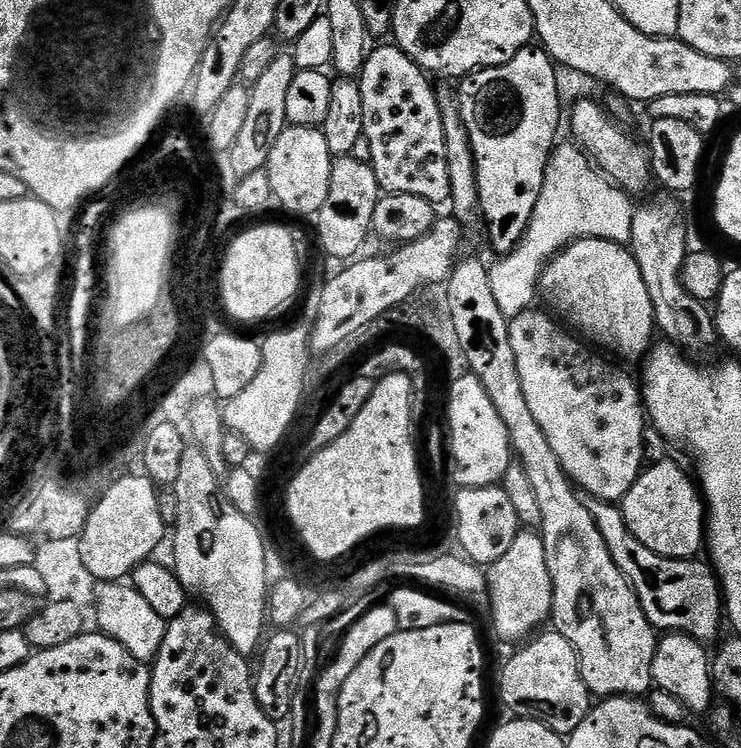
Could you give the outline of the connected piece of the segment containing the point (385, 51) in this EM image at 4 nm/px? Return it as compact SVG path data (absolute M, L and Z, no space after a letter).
M381 43L381 48L373 47L368 53L364 69L360 71L358 77L360 89L362 90L362 118L364 119L364 136L369 139L371 145L371 165L374 174L380 183L380 191L384 194L414 194L414 198L422 198L430 202L433 206L447 205L450 200L450 166L446 166L446 134L444 133L444 123L442 122L442 110L440 109L440 100L436 92L432 89L433 81L429 73L419 68L402 49L396 47L395 43Z

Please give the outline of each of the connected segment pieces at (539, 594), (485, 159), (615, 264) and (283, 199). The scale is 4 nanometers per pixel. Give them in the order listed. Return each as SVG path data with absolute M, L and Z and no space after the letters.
M522 530L518 533L510 550L491 564L486 573L486 599L492 603L492 624L497 634L504 640L527 641L541 627L539 624L552 614L552 579L539 531Z
M529 46L523 48L518 54L514 54L514 58L510 58L510 62L506 62L502 66L494 66L493 68L481 68L479 72L471 73L463 81L464 84L460 88L460 96L458 95L458 103L460 113L464 119L466 130L470 134L470 142L472 149L476 155L476 173L478 174L478 194L480 195L480 212L482 220L488 223L488 240L492 243L492 248L496 254L513 252L518 246L518 242L526 234L526 230L532 221L534 214L534 206L538 206L538 198L542 194L542 186L544 185L544 175L548 169L548 159L552 156L554 149L557 147L556 131L560 128L560 80L556 77L558 73L557 65L551 56L540 46Z
M575 240L544 267L540 292L577 333L585 332L580 334L589 341L597 340L624 360L643 361L653 347L652 332L654 336L657 331L654 306L646 282L642 282L642 270L625 245L609 240Z
M286 127L274 143L266 167L275 203L281 204L288 212L315 217L326 202L326 194L330 194L333 159L321 129Z

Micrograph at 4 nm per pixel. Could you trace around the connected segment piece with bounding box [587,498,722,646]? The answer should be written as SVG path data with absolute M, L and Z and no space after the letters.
M592 498L587 501L587 506L590 518L594 518L594 526L598 526L598 534L602 534L602 542L606 542L606 550L610 550L610 558L614 558L614 566L618 566L636 591L638 602L653 628L664 634L682 632L702 645L715 645L721 639L722 589L711 563L704 561L703 564L700 558L666 558L654 554L654 550L646 550L646 546L630 534L624 509L619 503Z

